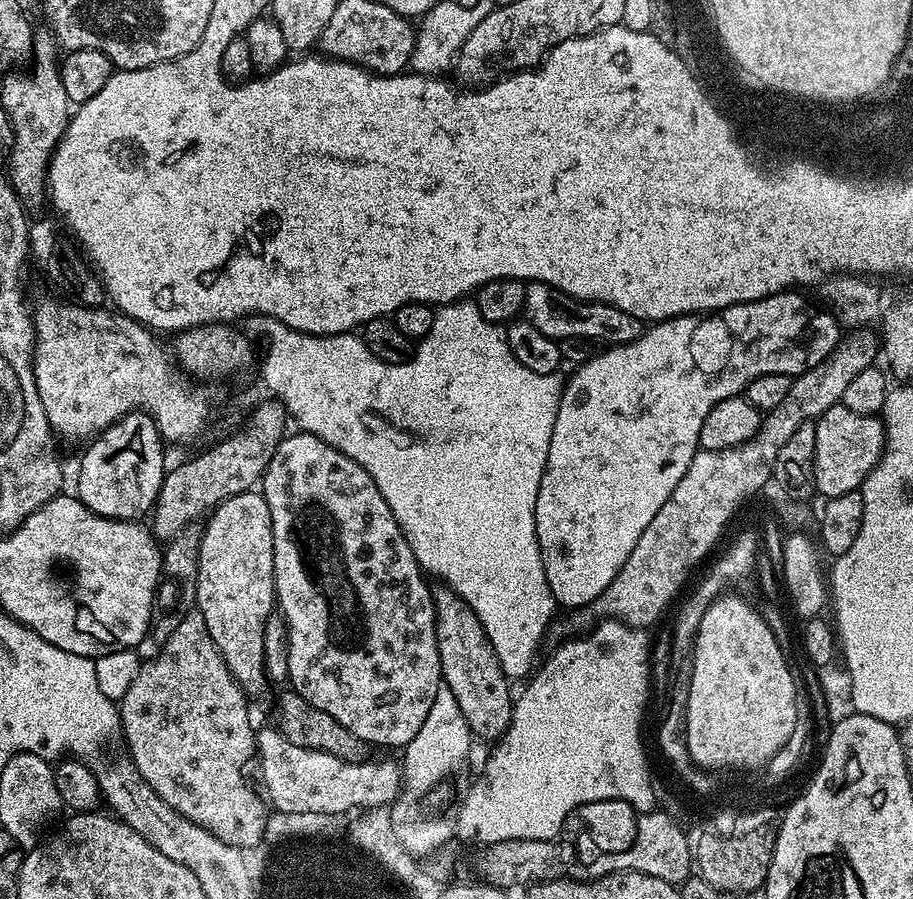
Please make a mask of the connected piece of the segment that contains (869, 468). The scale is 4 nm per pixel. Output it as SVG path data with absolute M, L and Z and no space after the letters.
M844 404L830 406L815 420L816 433L814 434L814 478L812 479L815 491L821 492L821 497L841 496L857 491L863 485L865 478L874 470L884 453L884 422L879 415L867 416L854 414Z

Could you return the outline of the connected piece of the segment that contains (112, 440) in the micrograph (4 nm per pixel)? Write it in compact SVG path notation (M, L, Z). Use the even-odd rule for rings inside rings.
M130 411L99 433L88 446L80 460L75 495L91 512L111 520L136 520L144 511L145 515L156 503L166 471L166 444L151 415Z

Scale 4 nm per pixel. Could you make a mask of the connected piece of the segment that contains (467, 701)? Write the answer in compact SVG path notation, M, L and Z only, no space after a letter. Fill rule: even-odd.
M446 586L441 589L433 591L441 679L457 699L473 735L477 739L495 742L508 729L512 717L514 698L510 694L511 685L477 616L452 589Z

